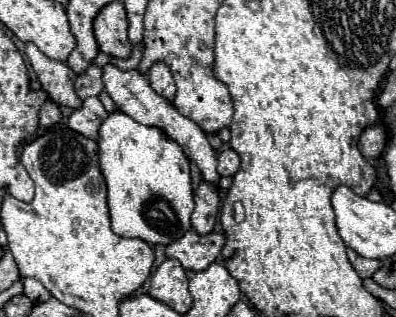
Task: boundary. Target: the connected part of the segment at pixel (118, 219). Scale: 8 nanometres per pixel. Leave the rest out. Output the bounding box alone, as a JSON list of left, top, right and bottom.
[98,112,194,246]

